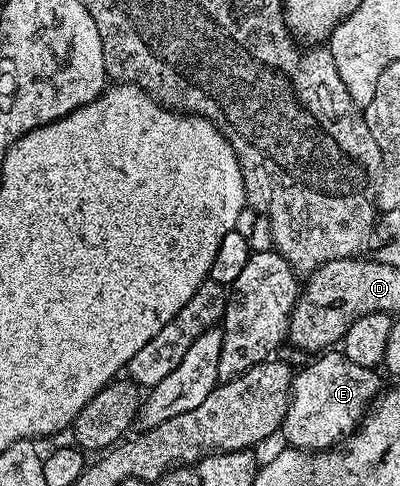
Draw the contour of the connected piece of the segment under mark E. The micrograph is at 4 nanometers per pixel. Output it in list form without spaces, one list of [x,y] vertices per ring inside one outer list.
[[[332,349],[327,353],[320,353],[309,367],[295,372],[292,381],[292,396],[290,405],[286,409],[282,436],[289,448],[298,451],[327,451],[329,447],[335,447],[342,439],[348,438],[359,426],[361,420],[367,414],[368,408],[381,394],[384,384],[375,368],[364,367],[350,361],[339,350]]]

